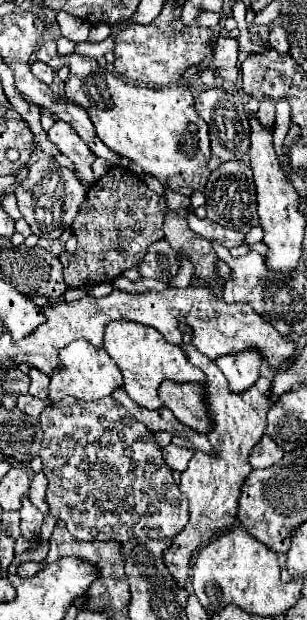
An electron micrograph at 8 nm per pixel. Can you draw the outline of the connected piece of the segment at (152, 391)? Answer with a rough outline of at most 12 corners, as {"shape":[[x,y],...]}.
{"shape":[[115,320],[105,352],[143,408],[159,386],[203,382],[179,346],[149,326]]}

